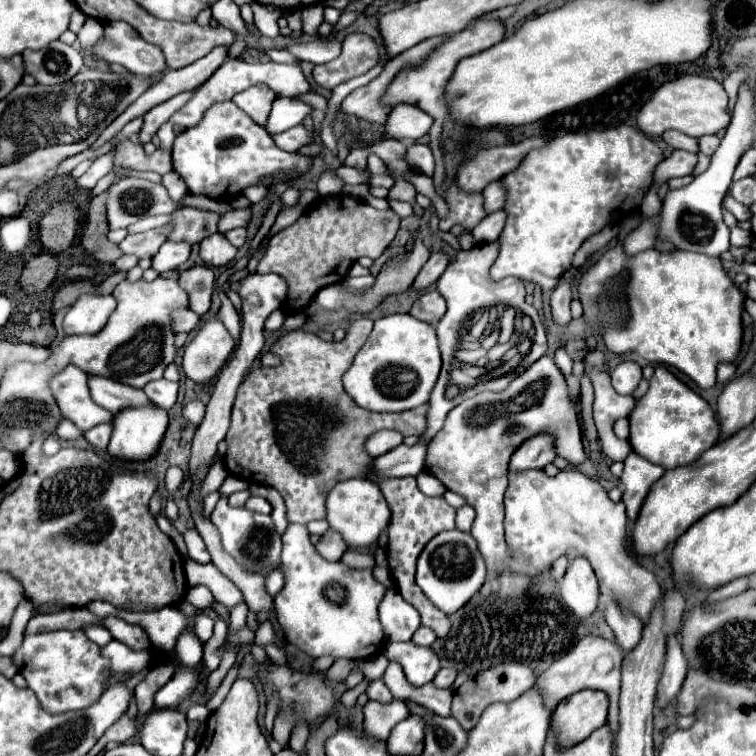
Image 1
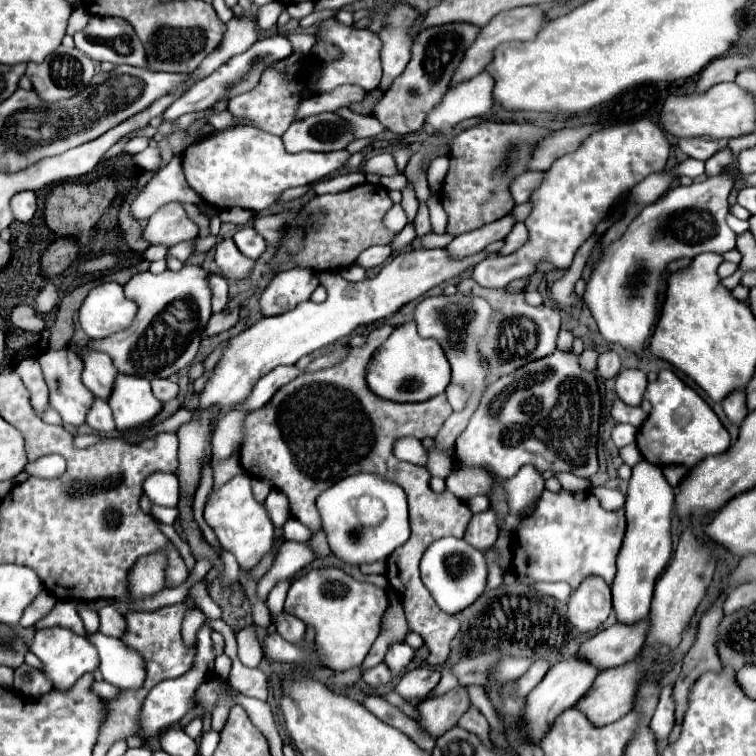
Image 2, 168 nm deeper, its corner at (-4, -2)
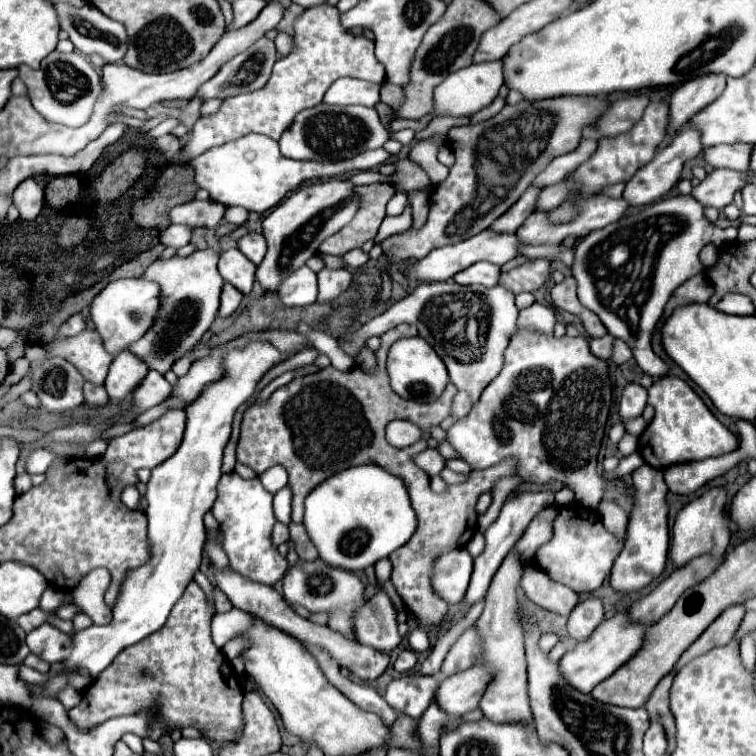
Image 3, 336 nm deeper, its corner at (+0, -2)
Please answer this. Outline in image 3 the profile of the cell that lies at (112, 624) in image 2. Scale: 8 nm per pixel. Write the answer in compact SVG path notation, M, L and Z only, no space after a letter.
M96 568L82 578L76 590L72 590L76 606L80 606L80 610L88 614L94 624L110 622L110 606L104 602L108 582L110 572L106 572L104 568Z

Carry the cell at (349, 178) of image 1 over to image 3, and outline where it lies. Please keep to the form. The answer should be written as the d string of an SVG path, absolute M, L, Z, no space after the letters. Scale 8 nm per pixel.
M398 160L396 170L392 174L392 182L396 188L410 192L410 190L422 190L430 184L428 176L420 170L420 166L412 160Z

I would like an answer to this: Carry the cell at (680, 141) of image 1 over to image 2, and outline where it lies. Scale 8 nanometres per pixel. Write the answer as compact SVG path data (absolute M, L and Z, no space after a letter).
M684 138L678 142L678 148L684 154L688 154L690 158L702 160L702 162L706 162L710 156L714 156L724 146L726 144L720 140L704 140L704 138Z

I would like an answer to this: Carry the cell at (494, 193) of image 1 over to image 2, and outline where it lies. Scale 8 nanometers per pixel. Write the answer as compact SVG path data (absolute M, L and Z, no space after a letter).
M526 172L522 176L518 176L512 186L510 186L510 192L516 200L516 204L524 204L530 200L530 194L542 184L542 178L544 178L546 172Z

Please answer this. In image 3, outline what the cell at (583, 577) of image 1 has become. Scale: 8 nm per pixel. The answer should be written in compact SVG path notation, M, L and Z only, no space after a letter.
M600 598L578 602L568 616L568 634L574 640L586 640L592 630L604 620L604 604Z

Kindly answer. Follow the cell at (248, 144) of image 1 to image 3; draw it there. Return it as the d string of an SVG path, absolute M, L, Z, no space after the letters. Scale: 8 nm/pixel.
M246 134L244 138L226 142L222 146L214 146L204 154L196 156L190 166L194 168L194 184L202 190L208 190L214 202L232 202L224 206L242 206L250 212L266 212L274 208L286 194L294 192L302 182L314 178L334 178L352 170L370 170L388 160L388 152L384 148L366 150L354 158L338 160L338 162L314 162L314 160L292 160L284 158L278 150L278 142L264 134Z

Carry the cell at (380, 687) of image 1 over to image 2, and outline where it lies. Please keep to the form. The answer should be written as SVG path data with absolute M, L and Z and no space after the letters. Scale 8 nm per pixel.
M380 662L378 666L366 670L366 672L362 674L362 678L364 678L364 682L366 682L368 686L376 688L376 686L380 686L380 684L388 684L390 678L392 678L392 674L390 674L388 666L386 666L384 662Z

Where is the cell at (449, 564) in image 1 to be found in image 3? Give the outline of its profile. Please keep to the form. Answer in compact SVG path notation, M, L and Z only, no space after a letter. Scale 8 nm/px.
M454 548L434 558L432 588L448 604L460 604L466 596L470 576L474 570L474 558L466 548Z

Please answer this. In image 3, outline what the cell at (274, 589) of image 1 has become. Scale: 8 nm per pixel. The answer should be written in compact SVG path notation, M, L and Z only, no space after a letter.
M232 608L226 614L214 614L212 618L212 640L218 648L222 648L226 644L226 640L230 640L234 634L248 630L256 620L252 616L246 616L244 610Z

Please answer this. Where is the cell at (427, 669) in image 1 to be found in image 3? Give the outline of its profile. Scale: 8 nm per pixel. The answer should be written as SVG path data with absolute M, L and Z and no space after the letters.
M418 672L402 674L388 684L384 700L394 710L404 712L410 718L420 718L426 712L426 706L430 706L438 684L436 676L424 676Z

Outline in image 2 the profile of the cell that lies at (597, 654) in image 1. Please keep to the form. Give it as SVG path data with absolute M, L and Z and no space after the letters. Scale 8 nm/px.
M650 616L644 618L644 622L638 624L620 624L598 632L590 640L586 640L580 646L580 656L598 666L600 670L622 666L630 662L634 656L638 656L638 650L642 650L646 642L646 634L650 630Z

